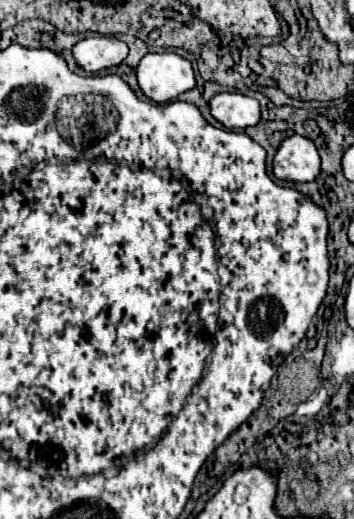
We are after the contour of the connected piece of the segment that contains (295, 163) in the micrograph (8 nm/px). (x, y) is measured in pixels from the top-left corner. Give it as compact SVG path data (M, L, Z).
M290 135L280 143L272 167L276 179L306 183L318 177L320 155L310 139L302 135Z

